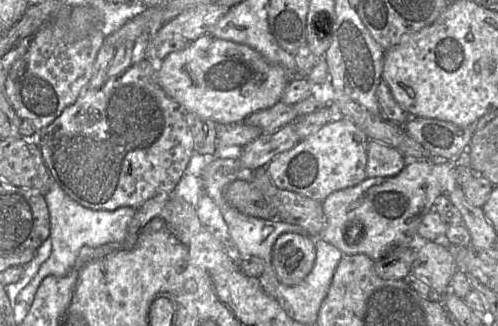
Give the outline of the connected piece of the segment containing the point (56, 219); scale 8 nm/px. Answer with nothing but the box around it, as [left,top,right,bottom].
[17,178,136,307]

